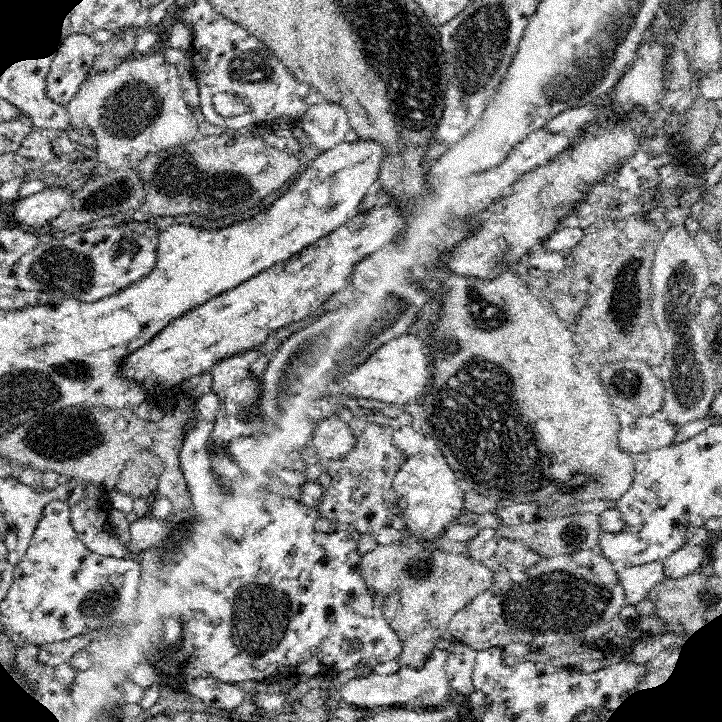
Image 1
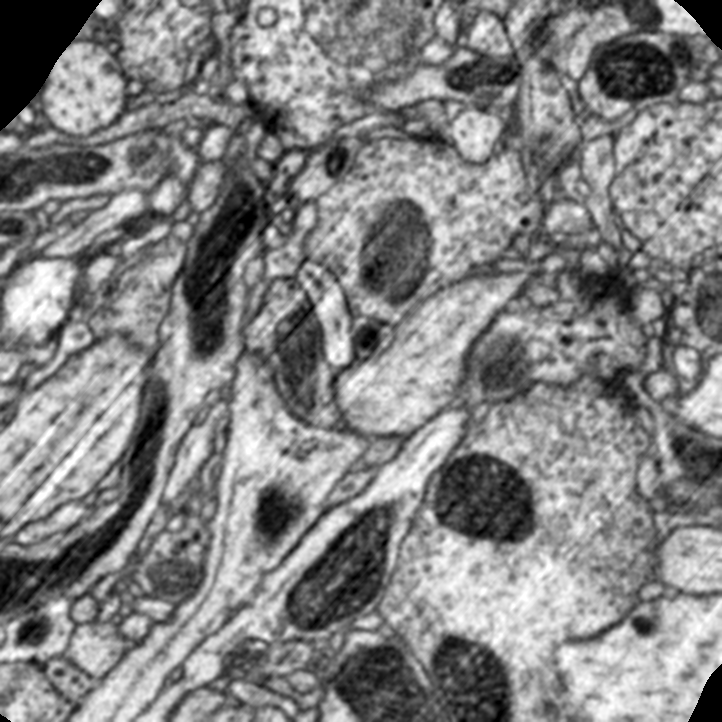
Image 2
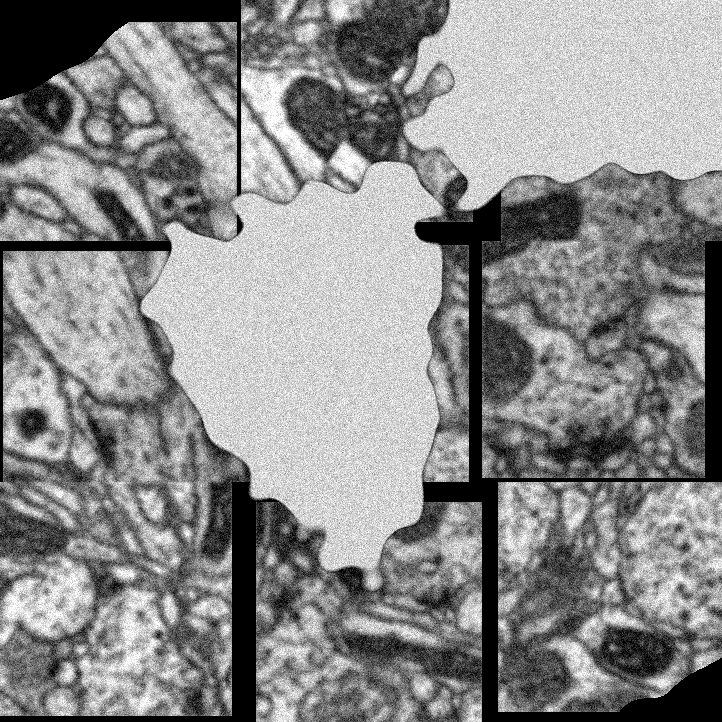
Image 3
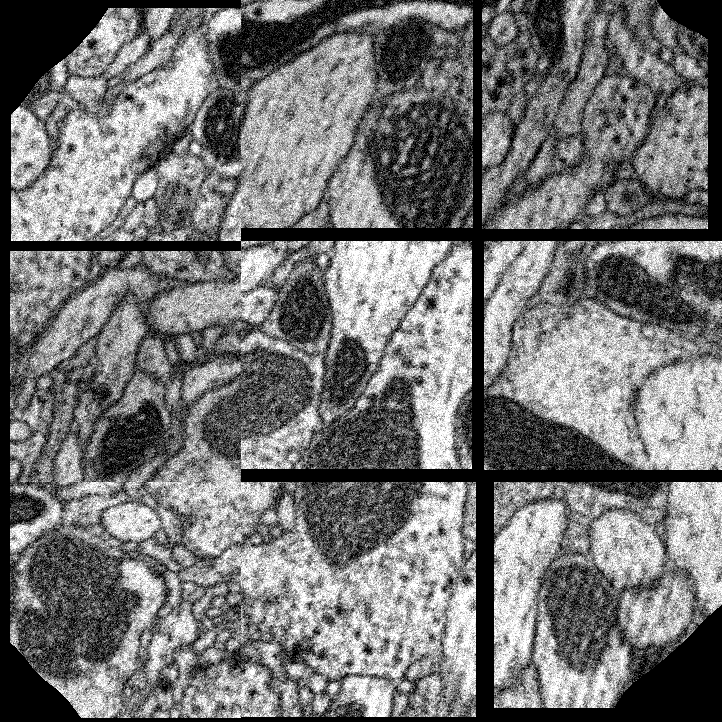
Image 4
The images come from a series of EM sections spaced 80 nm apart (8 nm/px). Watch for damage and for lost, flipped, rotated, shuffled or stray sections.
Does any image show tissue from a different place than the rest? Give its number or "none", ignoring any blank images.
1

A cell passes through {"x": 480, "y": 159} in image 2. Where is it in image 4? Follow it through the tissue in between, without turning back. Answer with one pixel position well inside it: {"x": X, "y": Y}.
{"x": 130, "y": 521}

